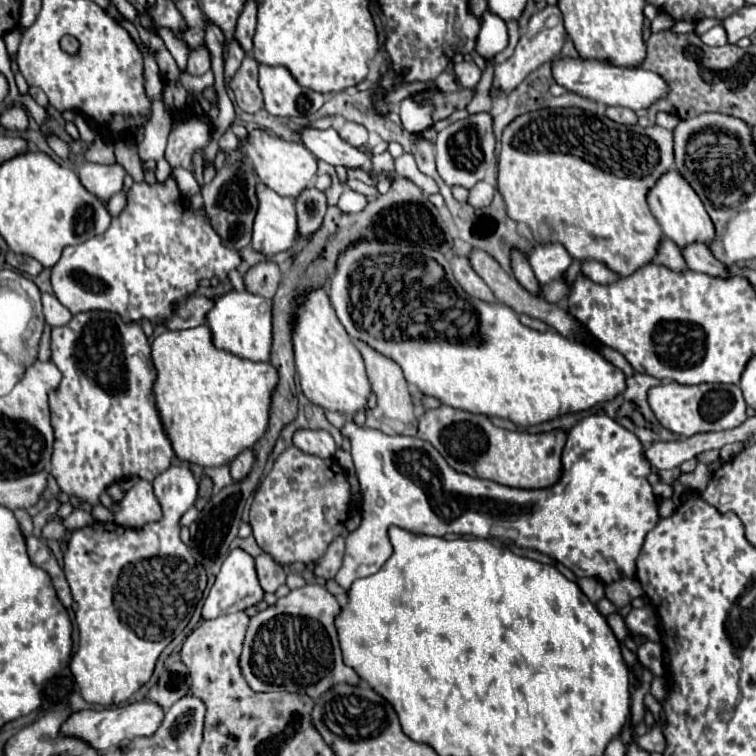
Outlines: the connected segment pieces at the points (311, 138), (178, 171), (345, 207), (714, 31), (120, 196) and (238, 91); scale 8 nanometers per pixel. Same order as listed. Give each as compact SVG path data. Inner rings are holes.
M300 128L302 144L320 160L332 166L346 166L346 168L364 168L370 174L370 156L358 152L354 146L346 144L334 128L318 130L318 128Z
M174 168L172 169L172 176L184 196L191 198L200 192L200 187L192 172L183 168Z
M350 188L344 190L344 194L340 196L340 202L338 202L338 208L342 212L362 212L366 206L366 198Z
M722 24L712 26L706 34L702 34L702 42L708 46L724 46L728 42L728 36L726 36L726 30L722 28Z
M118 192L108 200L108 212L112 216L118 216L122 212L122 208L126 206L126 192Z
M246 54L240 68L230 80L230 88L236 94L236 104L244 112L256 112L264 106L262 92L256 82L258 82L258 62L254 60L252 54Z

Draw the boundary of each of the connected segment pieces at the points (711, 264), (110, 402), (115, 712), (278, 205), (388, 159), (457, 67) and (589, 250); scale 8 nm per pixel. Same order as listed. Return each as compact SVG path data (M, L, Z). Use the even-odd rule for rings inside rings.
M694 242L688 244L686 248L682 248L682 256L686 260L686 266L694 272L702 272L702 274L710 274L710 276L728 276L724 270L724 264L718 262L710 248L702 242Z
M80 312L72 316L66 326L52 328L50 336L52 356L50 360L62 372L60 386L50 392L50 422L54 428L54 450L50 462L50 474L66 494L84 498L90 504L98 504L98 496L108 484L136 474L152 482L162 474L174 458L172 444L162 430L160 416L154 408L154 378L156 370L150 358L150 344L138 322L124 322L114 312Z
M134 702L126 706L116 706L116 708L104 708L104 710L78 710L72 712L60 728L60 736L74 736L80 740L86 740L94 750L100 754L106 752L110 746L118 746L124 738L134 738L134 736L152 736L160 722L162 722L162 708L154 702Z
M258 182L258 212L254 218L252 248L268 256L292 248L294 240L296 240L294 200L278 196L274 190Z
M388 152L372 158L372 180L374 180L374 182L378 182L378 174L380 174L382 170L388 170L388 172L394 170L394 162L392 162L392 156L390 156Z
M462 60L462 62L454 64L454 76L462 88L476 88L476 84L480 82L480 74L482 74L482 70L476 66L474 60L470 60L470 62Z
M540 108L516 116L504 128L498 156L498 192L504 198L508 216L526 224L536 244L558 242L572 258L600 260L616 274L630 276L656 256L662 230L648 210L646 194L660 174L672 166L672 132L658 124L650 128L626 126L580 108Z

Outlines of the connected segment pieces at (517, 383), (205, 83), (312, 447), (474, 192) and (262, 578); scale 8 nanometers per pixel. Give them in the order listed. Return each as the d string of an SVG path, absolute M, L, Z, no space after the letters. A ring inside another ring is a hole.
M358 240L338 256L338 268L330 282L330 300L350 338L362 340L376 352L392 358L402 368L408 384L414 384L420 392L458 410L490 418L510 418L520 426L536 426L560 414L588 410L598 402L612 400L626 388L624 372L604 360L596 350L584 344L572 344L554 330L542 334L526 328L516 318L516 312L504 304L486 304L484 300L468 298L454 280L448 260L436 250L416 250L380 240ZM466 318L476 320L472 334L466 334ZM386 328L388 332L392 330L392 338L388 340Z
M208 70L208 72L202 74L202 76L192 76L192 74L188 74L188 72L182 72L182 74L180 74L180 82L182 82L182 86L184 86L190 94L200 94L204 88L208 88L208 86L214 84L214 74L212 74L212 70Z
M296 430L292 436L294 446L320 458L332 458L336 452L334 438L326 430Z
M478 182L472 190L470 190L470 198L468 204L474 208L486 208L486 204L490 204L494 198L494 186L488 182Z
M260 554L254 558L258 582L264 588L264 592L276 592L278 586L286 582L286 572L280 564L276 564L268 554Z

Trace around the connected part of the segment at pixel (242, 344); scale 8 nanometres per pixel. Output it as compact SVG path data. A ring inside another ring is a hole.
M230 290L212 298L212 308L206 314L206 326L210 328L216 348L232 352L252 362L268 362L272 346L272 300L250 294L246 290Z

